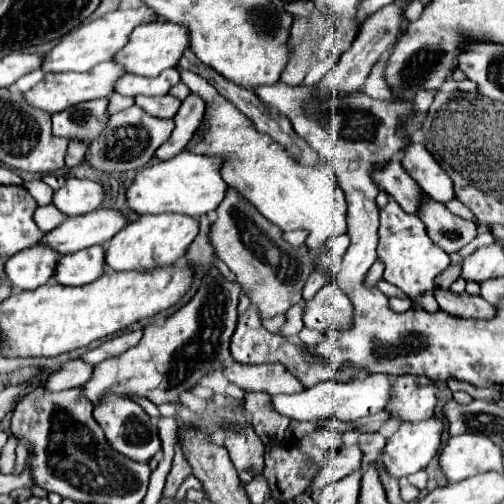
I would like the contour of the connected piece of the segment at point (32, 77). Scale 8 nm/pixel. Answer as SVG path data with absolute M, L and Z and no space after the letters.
M32 71L32 73L28 73L28 75L24 75L24 77L20 77L18 81L16 81L16 89L18 91L28 91L28 89L32 89L38 81L42 81L44 79L44 71Z

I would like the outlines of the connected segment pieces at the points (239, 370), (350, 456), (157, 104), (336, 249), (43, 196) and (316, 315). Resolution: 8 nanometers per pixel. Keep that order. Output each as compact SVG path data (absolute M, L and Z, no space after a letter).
M228 365L224 377L238 385L242 391L262 391L272 395L278 393L300 393L304 385L284 369L284 365Z
M344 445L344 453L340 453L340 457L332 457L332 461L312 481L308 495L312 496L316 491L322 489L324 485L340 481L346 475L350 475L360 465L360 459L362 459L362 451L358 449L358 445Z
M136 95L134 105L150 113L152 117L160 119L172 119L176 111L180 109L180 101L172 95L162 95L162 97L146 97L146 95Z
M340 235L340 237L332 237L326 241L326 249L334 255L342 255L348 249L348 235Z
M32 179L32 181L24 181L24 187L28 189L28 193L36 199L38 205L48 205L52 203L52 187L48 187L46 183L42 183L40 179Z
M326 283L310 301L302 315L306 327L324 331L330 327L346 327L352 321L352 305L336 283Z

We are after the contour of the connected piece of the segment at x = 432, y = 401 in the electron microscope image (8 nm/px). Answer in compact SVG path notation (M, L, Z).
M400 375L396 377L396 401L390 413L402 421L418 421L436 411L438 387L426 375Z

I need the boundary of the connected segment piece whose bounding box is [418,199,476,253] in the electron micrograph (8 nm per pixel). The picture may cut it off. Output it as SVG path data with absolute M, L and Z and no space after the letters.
M432 199L422 201L418 217L424 223L428 237L446 253L460 251L476 237L476 225L472 221L452 215L444 205L434 203Z

